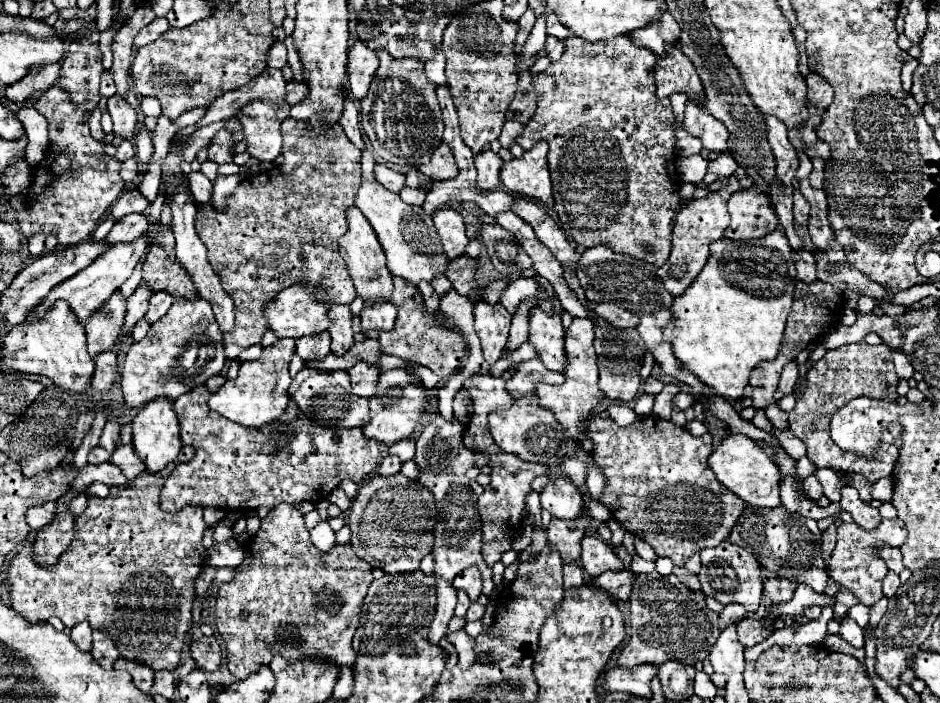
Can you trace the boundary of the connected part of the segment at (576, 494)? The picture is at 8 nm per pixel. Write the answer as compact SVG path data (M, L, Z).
M559 478L543 488L541 506L559 520L575 520L583 514L583 496L571 482Z

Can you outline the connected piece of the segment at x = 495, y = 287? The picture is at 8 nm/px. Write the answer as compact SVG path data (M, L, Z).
M501 278L501 280L495 280L495 282L487 284L485 290L483 290L483 300L489 302L489 304L497 304L505 286L507 286L507 278Z

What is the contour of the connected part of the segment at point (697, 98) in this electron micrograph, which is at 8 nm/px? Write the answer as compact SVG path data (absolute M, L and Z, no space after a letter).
M675 46L667 48L669 56L659 58L655 64L655 82L657 82L657 98L669 98L673 92L681 92L689 98L691 104L701 106L701 98L705 98L703 84L695 72L695 66L687 56L681 54Z

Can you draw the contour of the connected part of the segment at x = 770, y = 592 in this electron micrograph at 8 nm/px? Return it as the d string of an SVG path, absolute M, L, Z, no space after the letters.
M769 578L763 584L763 592L771 600L771 604L785 604L793 598L793 592L795 592L797 585L797 582L791 582L791 580Z

